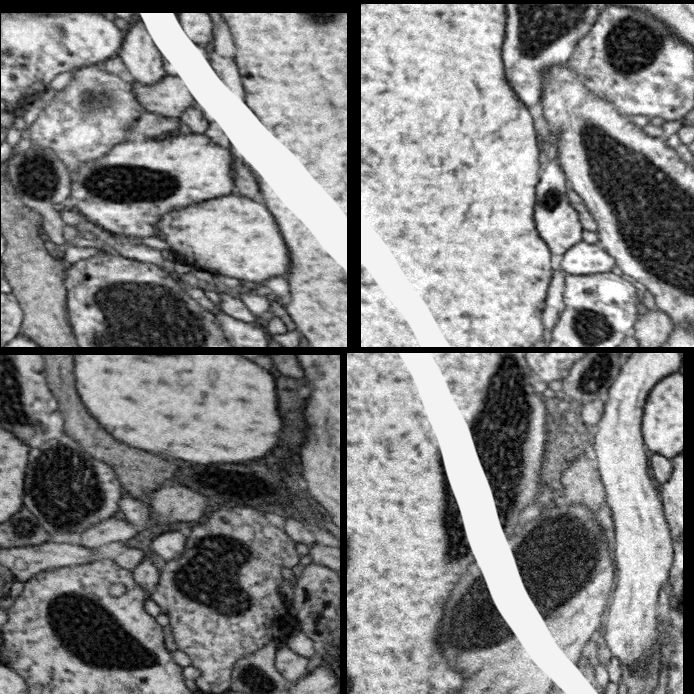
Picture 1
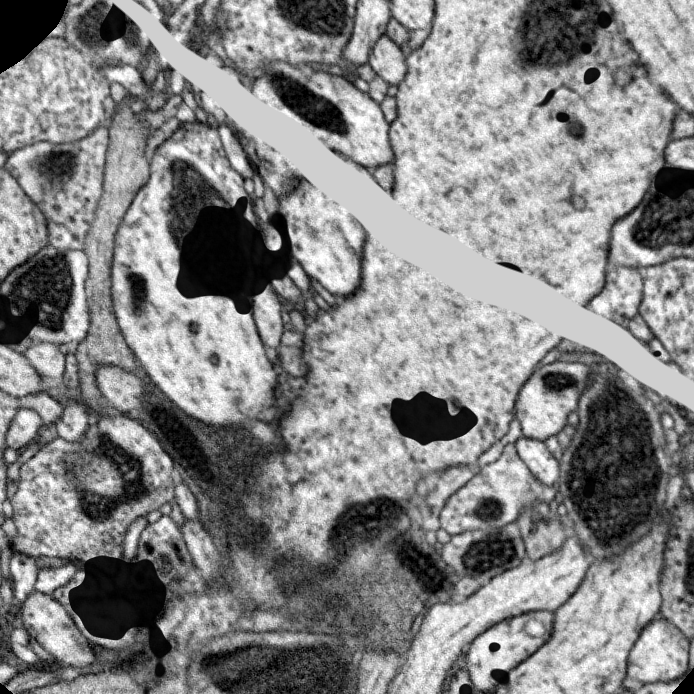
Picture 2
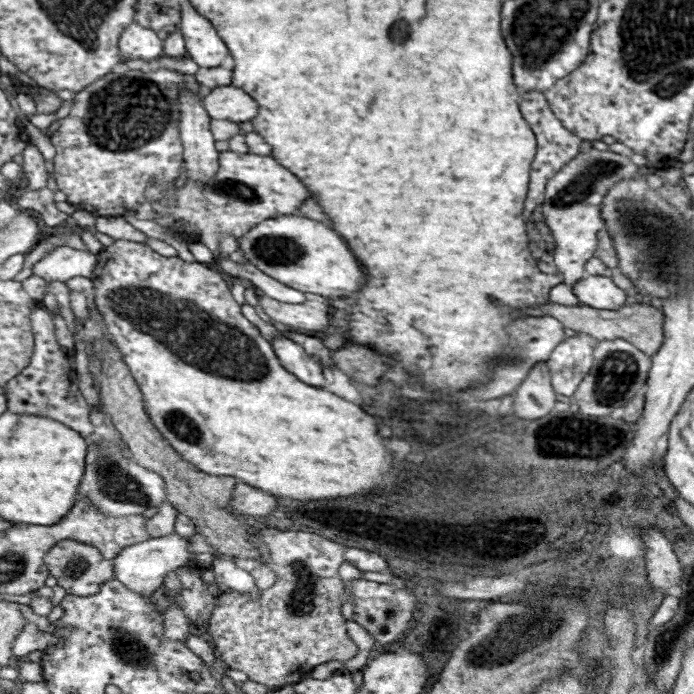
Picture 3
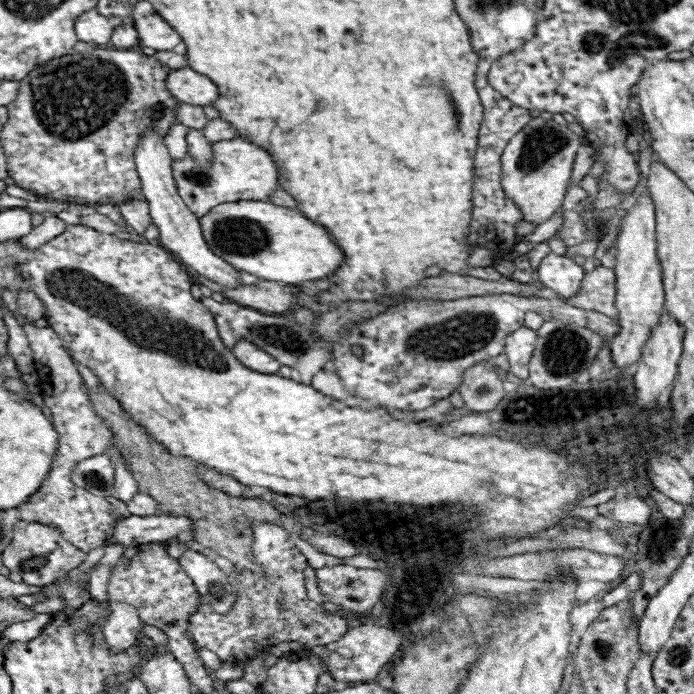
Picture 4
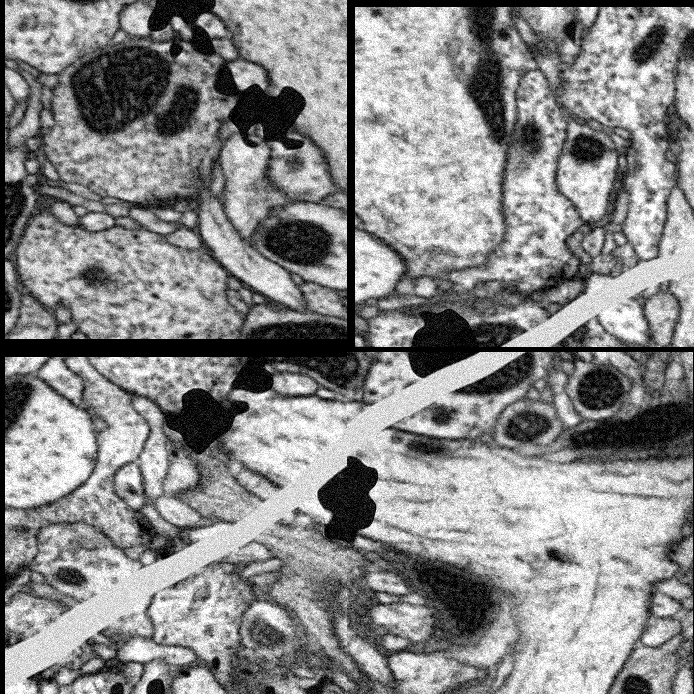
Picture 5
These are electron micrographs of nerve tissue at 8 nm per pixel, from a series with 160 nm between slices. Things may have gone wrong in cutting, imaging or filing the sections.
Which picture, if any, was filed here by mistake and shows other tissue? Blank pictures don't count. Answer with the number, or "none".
none

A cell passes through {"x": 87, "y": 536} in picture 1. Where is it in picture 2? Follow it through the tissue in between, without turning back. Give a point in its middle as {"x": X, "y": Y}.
{"x": 48, "y": 360}

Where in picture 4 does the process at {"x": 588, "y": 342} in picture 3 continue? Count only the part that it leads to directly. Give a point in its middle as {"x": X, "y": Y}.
{"x": 519, "y": 344}

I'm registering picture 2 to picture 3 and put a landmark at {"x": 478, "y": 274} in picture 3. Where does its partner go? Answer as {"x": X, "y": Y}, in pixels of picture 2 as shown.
{"x": 456, "y": 374}

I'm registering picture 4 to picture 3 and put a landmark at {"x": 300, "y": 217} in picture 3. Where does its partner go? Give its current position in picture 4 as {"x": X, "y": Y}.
{"x": 256, "y": 201}

